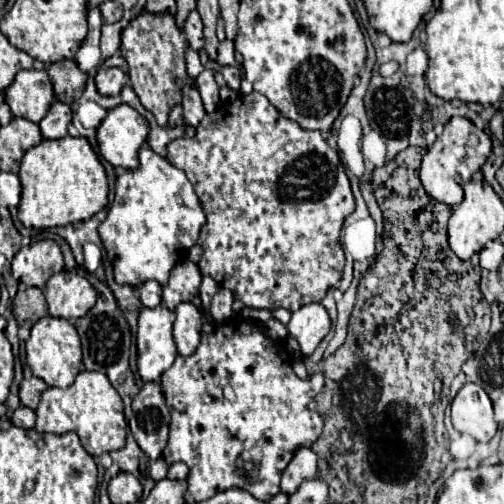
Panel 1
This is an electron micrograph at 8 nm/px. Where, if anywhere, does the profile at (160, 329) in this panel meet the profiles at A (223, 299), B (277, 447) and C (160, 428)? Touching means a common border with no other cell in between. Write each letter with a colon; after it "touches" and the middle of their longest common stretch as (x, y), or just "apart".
A: apart
B: touches (168, 368)
C: touches (152, 380)

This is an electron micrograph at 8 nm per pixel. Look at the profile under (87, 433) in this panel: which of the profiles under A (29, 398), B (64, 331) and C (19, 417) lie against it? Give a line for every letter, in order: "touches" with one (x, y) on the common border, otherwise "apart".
A: touches (40, 398)
B: touches (69, 385)
C: touches (35, 419)

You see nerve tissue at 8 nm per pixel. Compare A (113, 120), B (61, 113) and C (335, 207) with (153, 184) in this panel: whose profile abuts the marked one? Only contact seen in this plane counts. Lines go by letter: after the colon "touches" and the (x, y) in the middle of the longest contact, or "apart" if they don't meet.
A: touches (137, 158)
B: apart
C: touches (194, 193)

